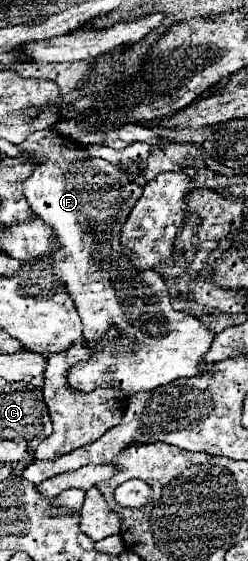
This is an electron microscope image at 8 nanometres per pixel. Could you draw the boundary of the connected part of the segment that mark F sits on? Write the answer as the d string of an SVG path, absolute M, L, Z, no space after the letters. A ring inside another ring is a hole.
M40 130L28 136L20 150L36 158L36 168L23 183L23 193L30 208L36 210L36 214L56 232L60 250L52 254L50 264L56 276L64 280L66 290L80 314L86 344L94 350L92 360L78 362L68 370L70 388L76 392L118 388L130 398L136 392L154 390L156 386L172 380L206 372L208 368L202 368L200 362L212 344L214 332L206 330L198 318L173 310L166 282L160 278L160 274L154 270L136 270L120 246L120 230L144 190L142 176L146 172L146 164L140 164L140 174L124 174L124 170L118 166L90 156L80 144L64 138L56 130ZM148 310L152 310L152 316L146 314ZM110 330L116 330L116 338L108 342L106 334Z

